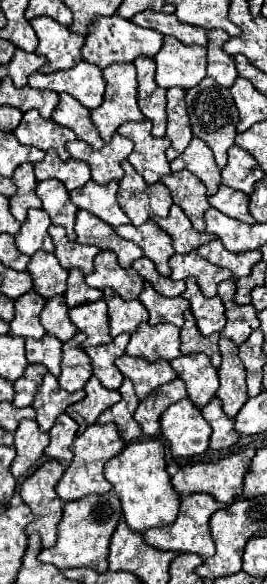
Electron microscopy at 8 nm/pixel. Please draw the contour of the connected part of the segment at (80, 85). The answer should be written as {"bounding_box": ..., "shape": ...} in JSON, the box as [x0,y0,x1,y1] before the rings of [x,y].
{"bounding_box":[28,62,106,110],"shape":[[[78,62],[74,68],[58,70],[54,74],[40,74],[34,72],[28,82],[32,88],[38,90],[52,90],[52,92],[66,92],[74,96],[80,104],[88,110],[98,108],[104,98],[106,82],[102,78],[102,70],[88,62]]]}

